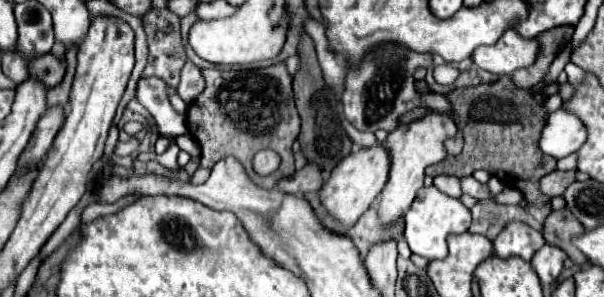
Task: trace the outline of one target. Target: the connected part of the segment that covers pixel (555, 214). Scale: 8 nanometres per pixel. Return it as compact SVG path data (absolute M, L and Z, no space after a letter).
M560 209L560 211L552 211L546 221L544 221L544 229L542 229L542 235L544 239L562 249L574 263L578 263L580 267L584 267L588 261L586 257L582 257L582 253L578 249L574 249L570 245L570 237L574 235L580 235L584 233L586 229L582 227L582 223L570 213L570 209Z

